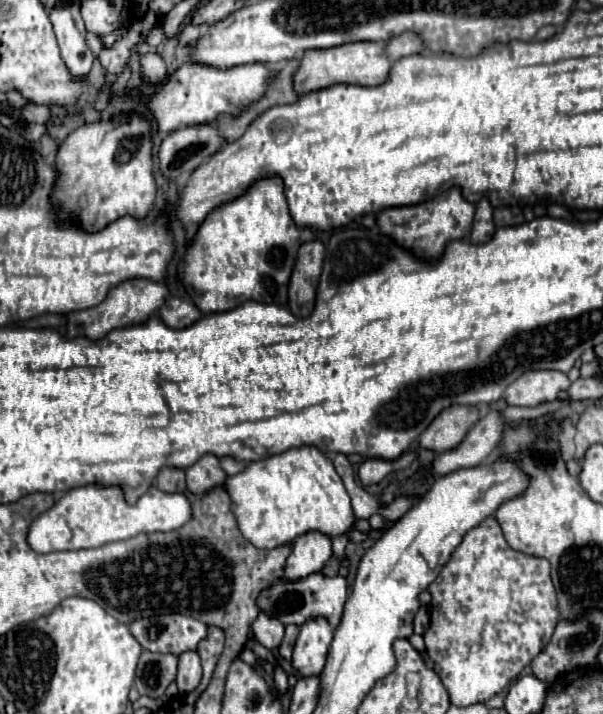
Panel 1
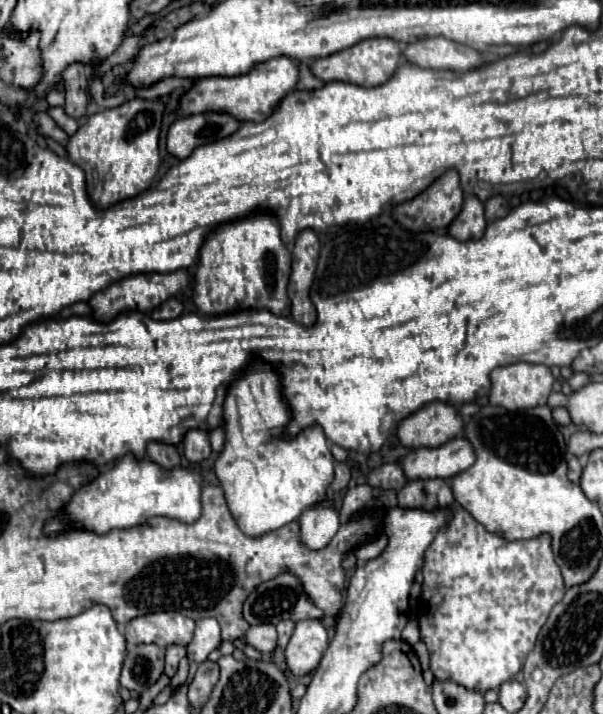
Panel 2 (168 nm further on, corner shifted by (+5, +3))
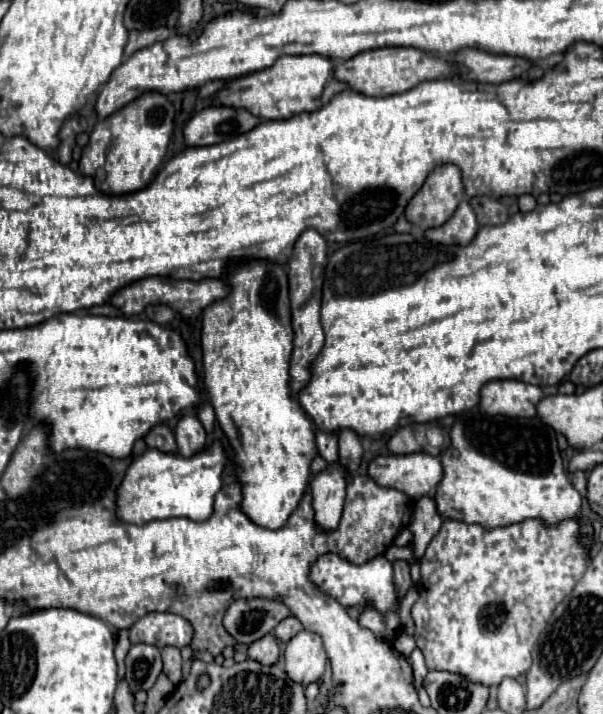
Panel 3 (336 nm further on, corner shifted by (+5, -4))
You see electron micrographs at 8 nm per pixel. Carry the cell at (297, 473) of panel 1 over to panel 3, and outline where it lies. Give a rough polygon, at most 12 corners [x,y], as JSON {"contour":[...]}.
{"contour":[[280,264],[232,266],[204,384],[242,510],[278,530],[318,454]]}

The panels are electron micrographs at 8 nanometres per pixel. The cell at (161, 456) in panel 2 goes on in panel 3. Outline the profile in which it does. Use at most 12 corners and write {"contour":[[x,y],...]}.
{"contour":[[156,424],[144,436],[148,448],[176,452],[174,432]]}

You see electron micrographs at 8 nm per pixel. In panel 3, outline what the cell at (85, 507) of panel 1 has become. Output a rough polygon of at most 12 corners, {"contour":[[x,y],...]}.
{"contour":[[220,440],[190,458],[146,450],[116,514],[202,522],[222,488]]}

